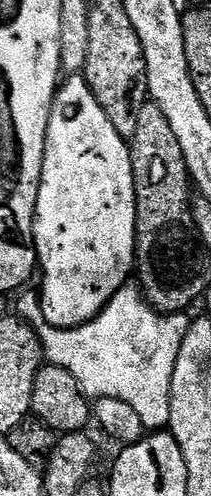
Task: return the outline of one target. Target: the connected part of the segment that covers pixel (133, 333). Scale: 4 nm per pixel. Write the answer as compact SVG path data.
M126 287L118 289L114 298L87 325L80 325L77 329L57 329L44 319L39 294L26 292L17 294L19 297L16 313L36 331L45 360L49 364L64 367L64 371L68 371L68 375L72 375L76 383L80 383L82 393L87 399L119 397L124 399L124 403L128 403L128 407L136 410L136 415L140 415L140 423L144 423L147 430L162 431L169 426L172 371L176 367L176 355L180 351L180 343L191 322L191 318L185 312L163 315L159 310L147 307L148 302L141 292L133 293L130 287Z

